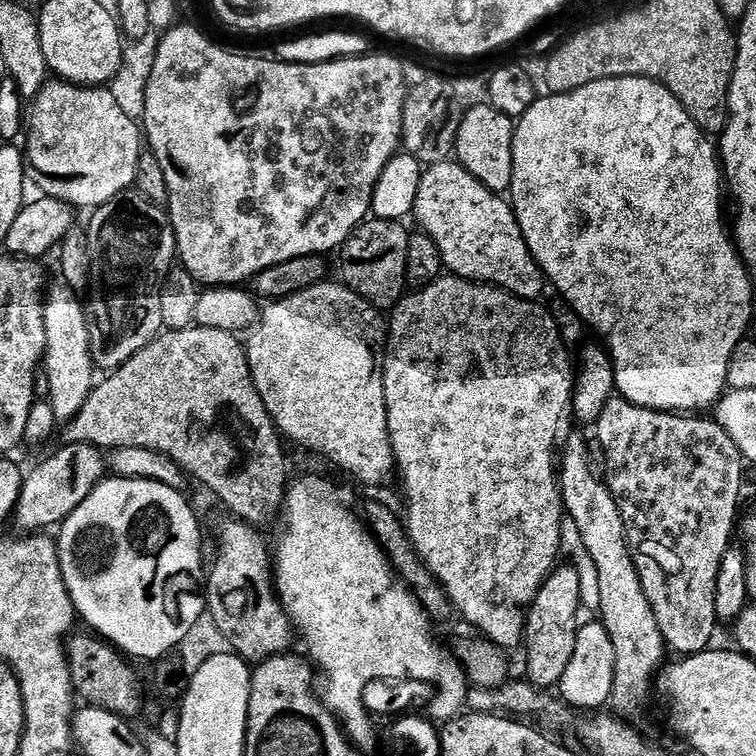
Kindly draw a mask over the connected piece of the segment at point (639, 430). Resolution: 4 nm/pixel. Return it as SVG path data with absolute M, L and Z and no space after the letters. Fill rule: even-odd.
M624 398L609 399L599 416L595 421L596 436L608 451L604 456L608 463L606 483L624 519L628 546L644 590L658 590L660 586L694 586L692 578L688 576L682 546L688 546L690 536L696 538L702 528L712 528L714 524L720 526L726 522L733 529L737 527L736 507L740 504L740 487L744 484L746 469L740 447L715 419L699 420L696 414L655 412L652 408L629 404Z

